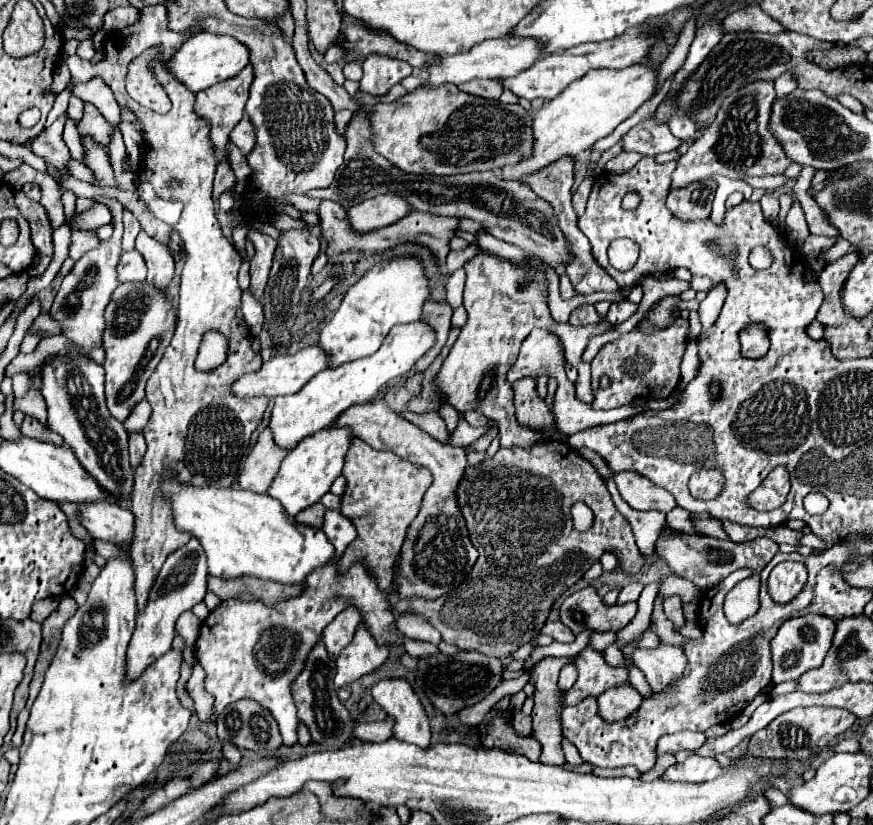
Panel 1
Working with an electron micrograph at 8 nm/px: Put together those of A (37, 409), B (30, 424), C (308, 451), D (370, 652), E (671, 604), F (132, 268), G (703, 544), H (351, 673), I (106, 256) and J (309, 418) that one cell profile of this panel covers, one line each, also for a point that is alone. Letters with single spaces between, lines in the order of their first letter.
A
B
C
D H
E
F
G
I
J

